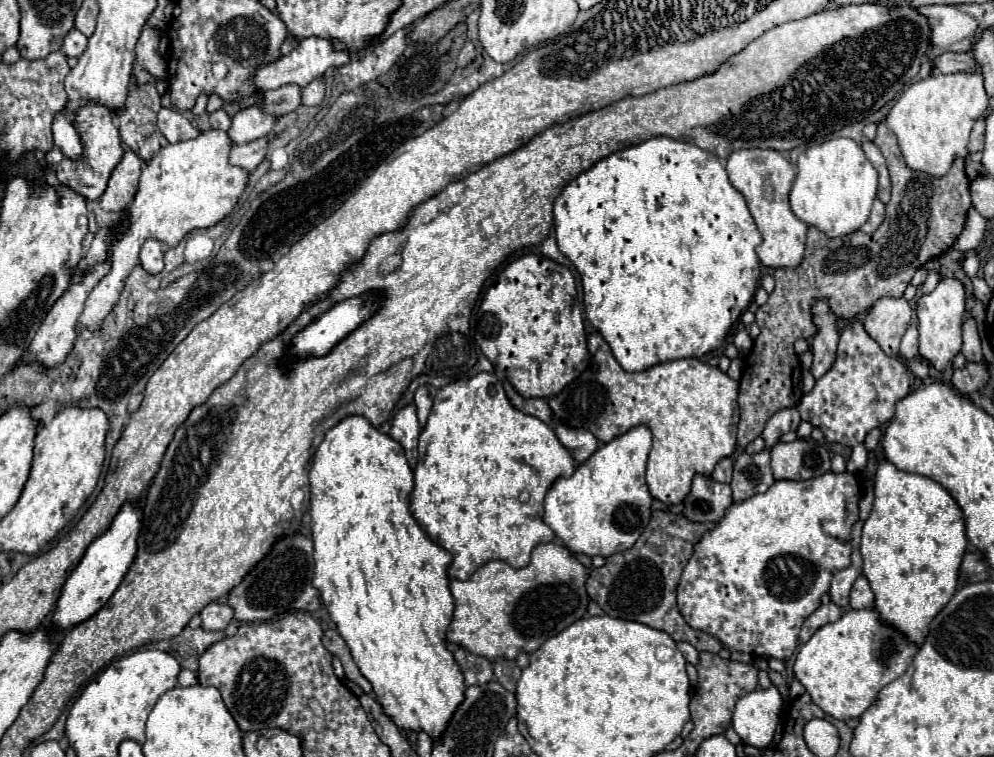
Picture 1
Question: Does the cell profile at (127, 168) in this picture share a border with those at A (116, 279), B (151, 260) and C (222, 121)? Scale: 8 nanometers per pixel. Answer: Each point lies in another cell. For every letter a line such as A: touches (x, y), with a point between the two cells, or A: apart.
A: touches (137, 188)
B: apart
C: apart

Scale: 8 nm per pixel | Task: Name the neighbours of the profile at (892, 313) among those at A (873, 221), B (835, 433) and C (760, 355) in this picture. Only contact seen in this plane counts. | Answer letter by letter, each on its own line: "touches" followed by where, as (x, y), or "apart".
A: apart
B: touches (877, 343)
C: touches (884, 296)

